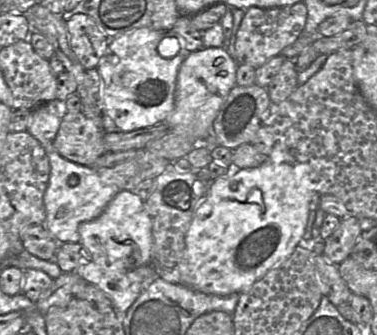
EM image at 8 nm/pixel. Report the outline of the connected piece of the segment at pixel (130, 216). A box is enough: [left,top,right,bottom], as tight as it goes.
[75,191,152,313]

